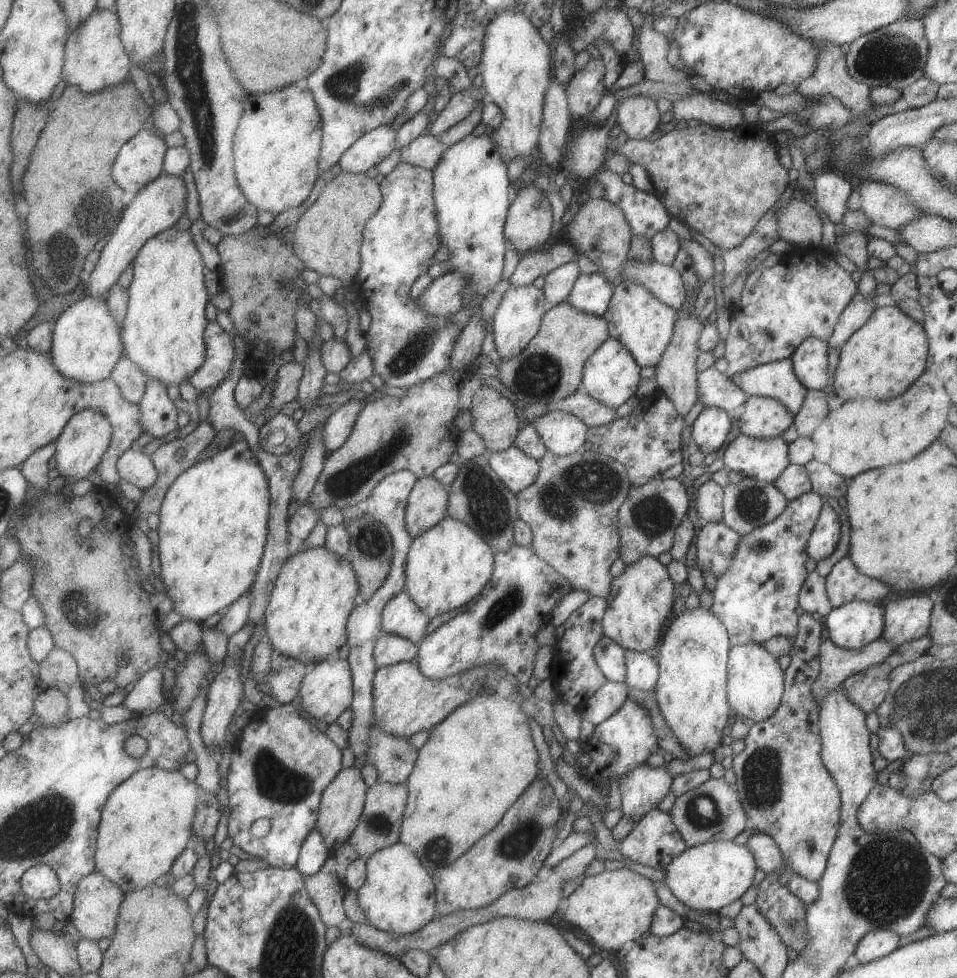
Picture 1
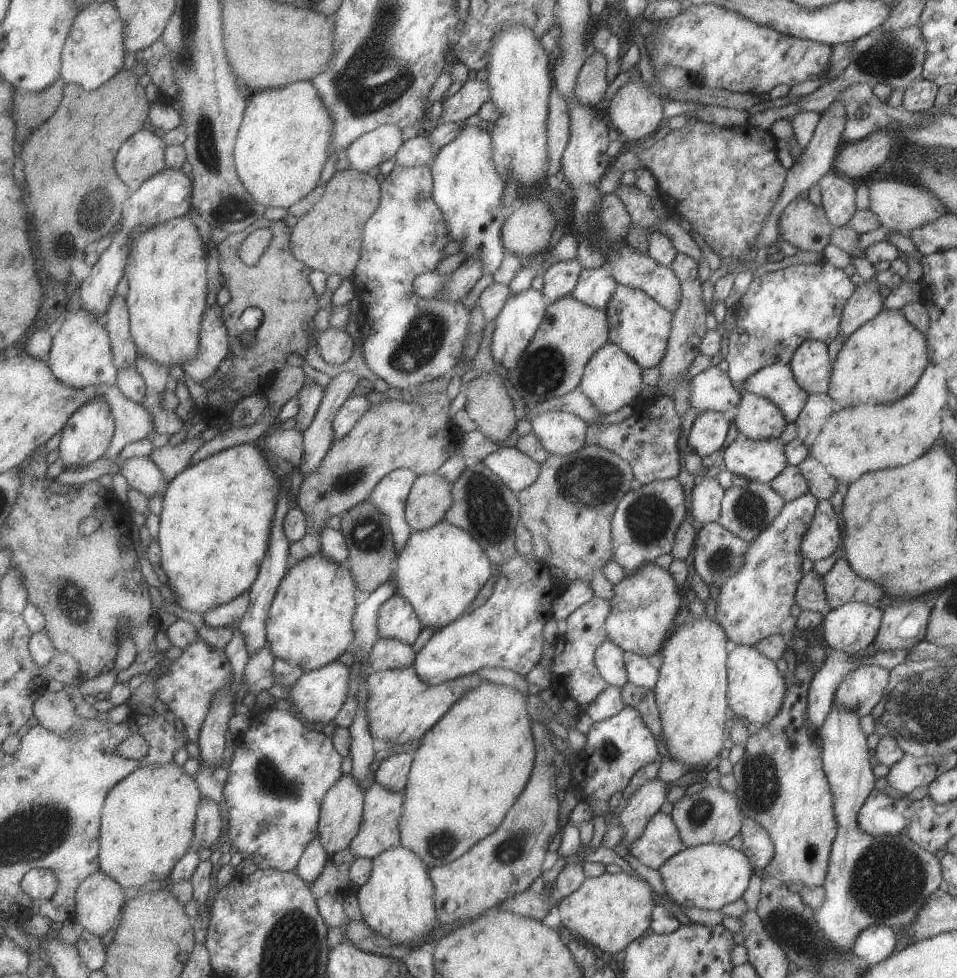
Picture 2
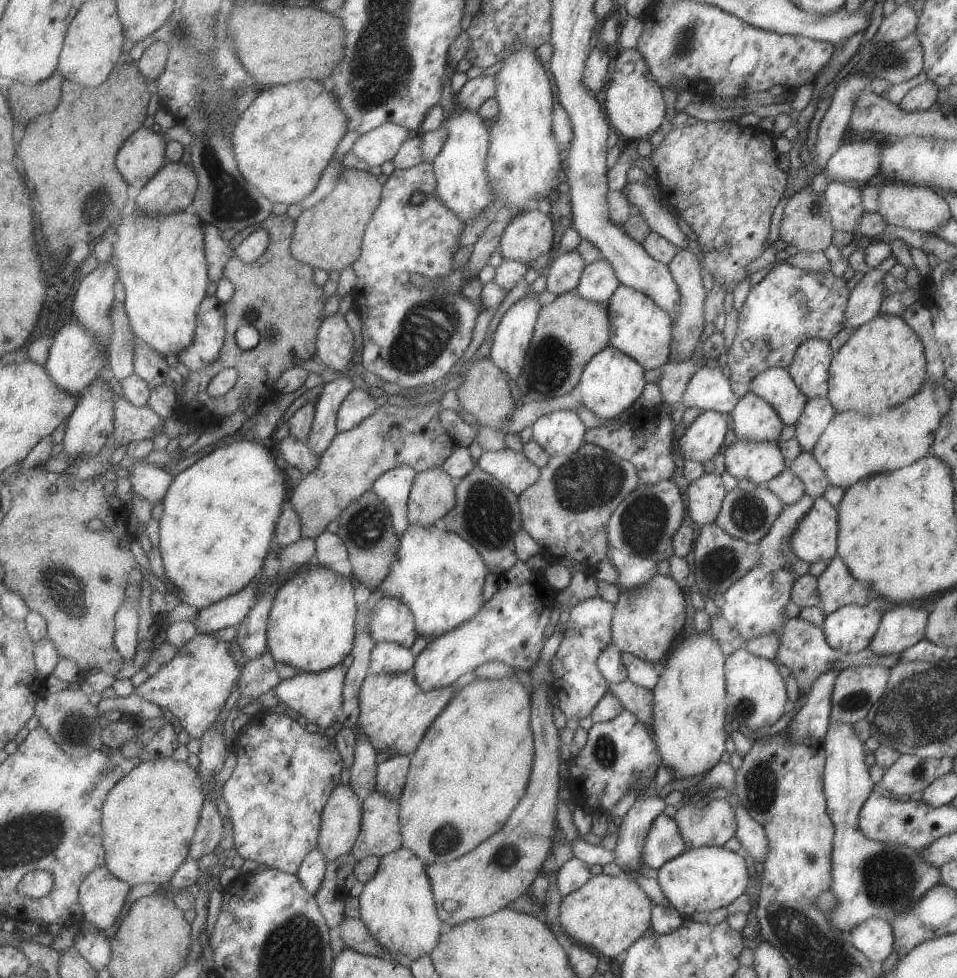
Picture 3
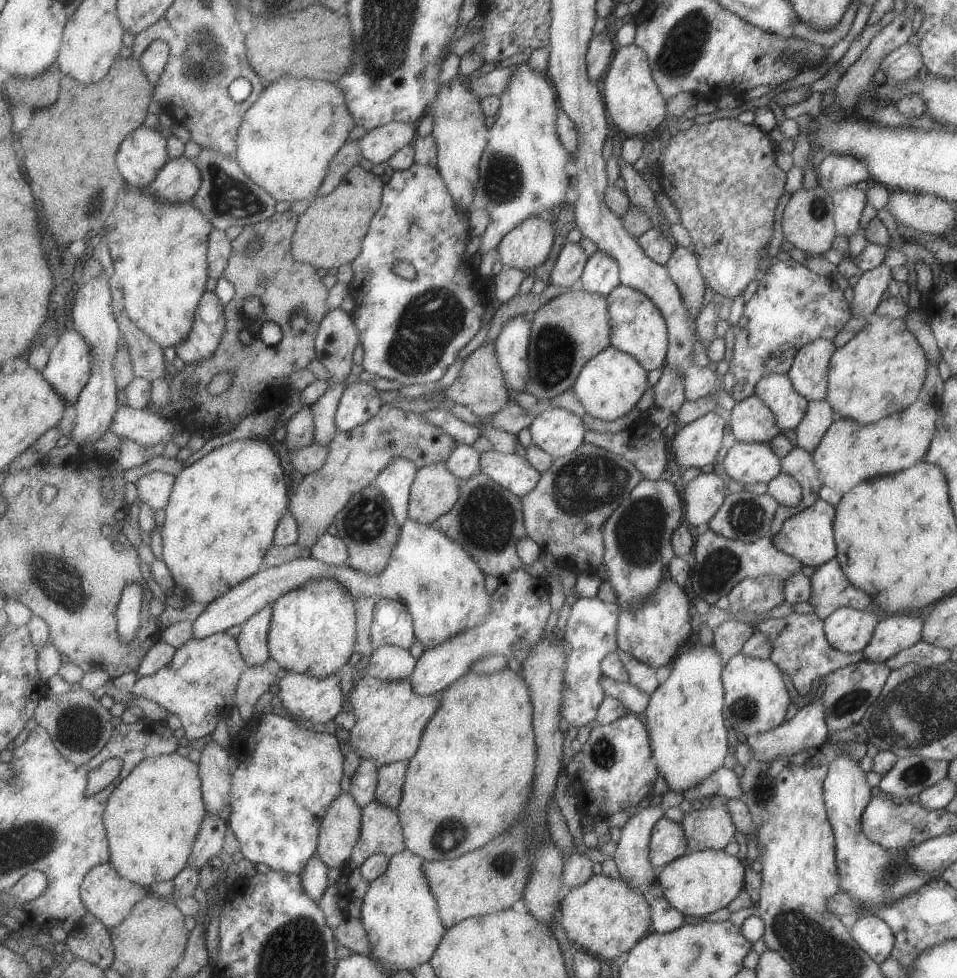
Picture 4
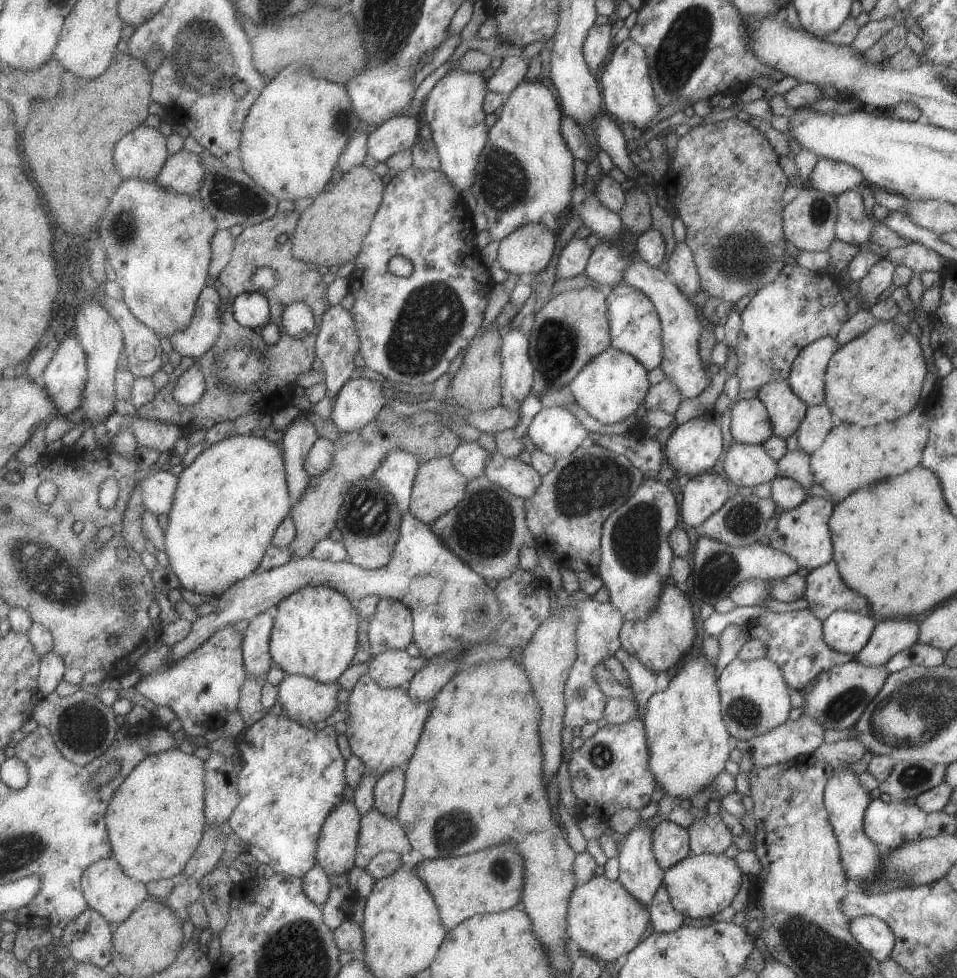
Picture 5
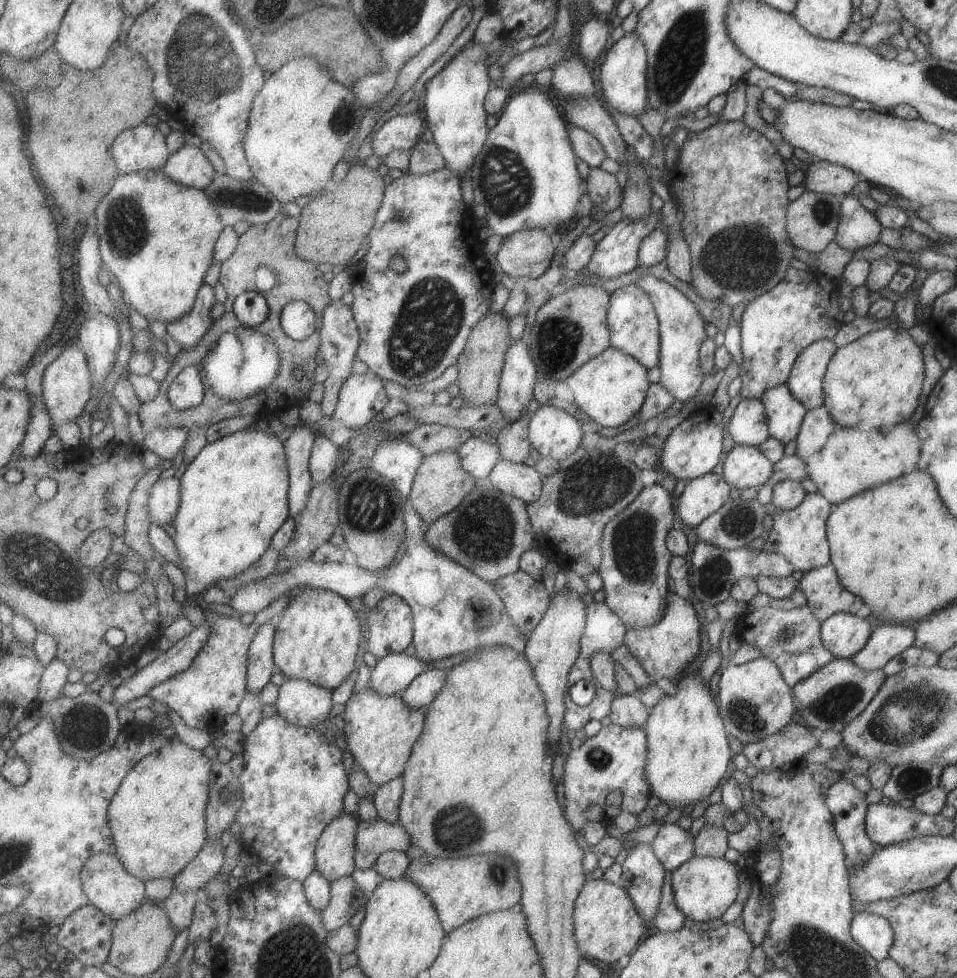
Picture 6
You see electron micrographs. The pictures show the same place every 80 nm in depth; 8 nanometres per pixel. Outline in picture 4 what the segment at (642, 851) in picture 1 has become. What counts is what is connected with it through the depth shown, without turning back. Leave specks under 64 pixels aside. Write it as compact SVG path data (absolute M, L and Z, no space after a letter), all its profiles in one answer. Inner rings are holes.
M658 818L650 836L650 863L655 868L666 865L683 856L686 848L686 838L682 826L667 818Z

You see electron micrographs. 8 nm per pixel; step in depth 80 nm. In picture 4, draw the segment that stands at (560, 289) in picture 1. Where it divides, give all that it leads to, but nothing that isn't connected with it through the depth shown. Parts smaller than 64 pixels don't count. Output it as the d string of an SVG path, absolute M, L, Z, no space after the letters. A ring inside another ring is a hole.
M567 241L553 269L551 284L569 290L571 284L580 278L587 259L588 256L579 243Z

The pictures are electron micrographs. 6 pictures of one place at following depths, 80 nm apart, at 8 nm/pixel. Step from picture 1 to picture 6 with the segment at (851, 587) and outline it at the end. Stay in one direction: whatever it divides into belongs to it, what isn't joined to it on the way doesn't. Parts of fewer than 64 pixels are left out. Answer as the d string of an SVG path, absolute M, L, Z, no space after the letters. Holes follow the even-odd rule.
M830 562L804 572L797 582L797 588L803 592L806 605L819 622L835 613L854 615L863 603L839 584Z

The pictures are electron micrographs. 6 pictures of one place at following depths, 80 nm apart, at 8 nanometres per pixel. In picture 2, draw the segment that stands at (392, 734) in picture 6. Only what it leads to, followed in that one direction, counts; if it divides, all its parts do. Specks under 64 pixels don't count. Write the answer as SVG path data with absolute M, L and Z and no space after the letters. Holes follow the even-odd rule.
M415 667L402 669L387 669L374 671L368 676L367 690L369 693L367 701L367 716L369 717L369 728L371 734L380 745L407 744L411 740L421 742L427 732L431 730L448 713L448 710L459 702L470 690L481 686L483 680L479 674L468 674L454 681L447 681L440 685L428 685L417 674Z

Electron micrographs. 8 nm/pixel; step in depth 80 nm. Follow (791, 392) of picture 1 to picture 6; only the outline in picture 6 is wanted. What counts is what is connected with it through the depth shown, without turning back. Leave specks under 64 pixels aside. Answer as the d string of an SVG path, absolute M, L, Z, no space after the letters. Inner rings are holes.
M786 383L767 389L760 401L765 409L769 437L783 446L796 440L806 408L792 397Z

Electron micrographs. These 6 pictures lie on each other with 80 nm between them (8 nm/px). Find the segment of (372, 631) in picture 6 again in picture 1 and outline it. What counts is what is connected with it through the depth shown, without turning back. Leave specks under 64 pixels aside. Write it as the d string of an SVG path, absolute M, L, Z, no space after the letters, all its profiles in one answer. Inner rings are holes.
M405 590L395 598L392 598L389 604L384 608L382 625L386 633L393 633L394 635L411 639L414 643L419 645L425 640L431 621L430 616L419 608L419 605Z

